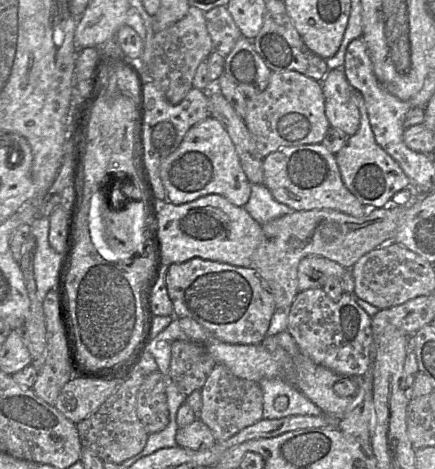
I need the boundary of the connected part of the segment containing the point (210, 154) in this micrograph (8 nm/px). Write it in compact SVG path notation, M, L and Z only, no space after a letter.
M212 116L188 130L177 149L162 161L160 177L166 199L175 205L218 194L234 205L244 207L251 194L251 183L242 169L233 141L221 122Z

